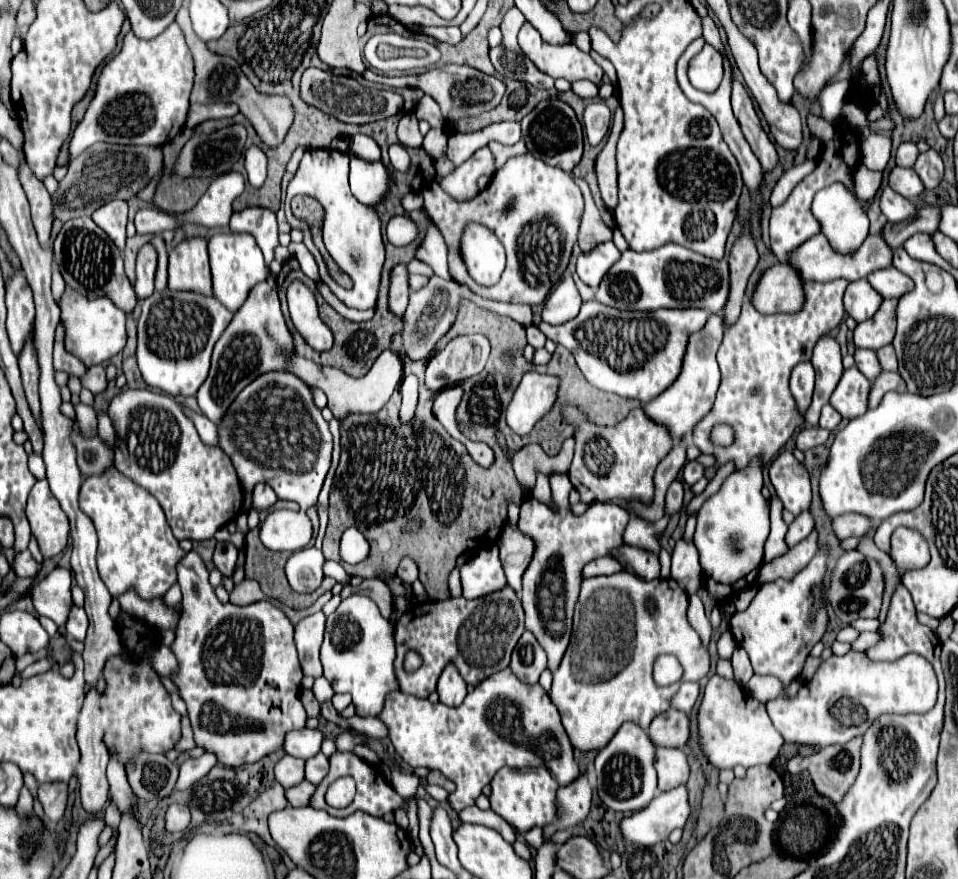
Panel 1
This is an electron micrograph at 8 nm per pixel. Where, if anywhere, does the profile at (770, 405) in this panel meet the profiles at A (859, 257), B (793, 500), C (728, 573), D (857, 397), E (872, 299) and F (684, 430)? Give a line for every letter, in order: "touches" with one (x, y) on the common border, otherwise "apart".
A: touches (828, 280)
B: touches (773, 458)
C: touches (750, 461)
D: apart
E: touches (843, 297)
F: touches (718, 386)

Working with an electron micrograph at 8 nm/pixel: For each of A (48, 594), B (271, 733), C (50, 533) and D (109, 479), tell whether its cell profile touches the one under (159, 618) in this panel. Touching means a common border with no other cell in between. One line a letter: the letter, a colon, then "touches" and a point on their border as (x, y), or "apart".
A: apart
B: touches (179, 620)
C: apart
D: touches (138, 594)

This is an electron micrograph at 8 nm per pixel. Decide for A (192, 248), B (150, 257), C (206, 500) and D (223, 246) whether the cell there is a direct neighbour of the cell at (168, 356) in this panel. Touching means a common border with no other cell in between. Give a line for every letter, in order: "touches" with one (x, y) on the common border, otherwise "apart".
A: touches (189, 291)
B: touches (148, 296)
C: touches (164, 392)
D: touches (223, 304)

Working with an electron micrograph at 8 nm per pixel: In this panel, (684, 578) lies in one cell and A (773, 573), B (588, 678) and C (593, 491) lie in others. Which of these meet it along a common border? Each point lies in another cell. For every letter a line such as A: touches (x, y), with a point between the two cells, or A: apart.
A: apart
B: touches (679, 586)
C: apart

